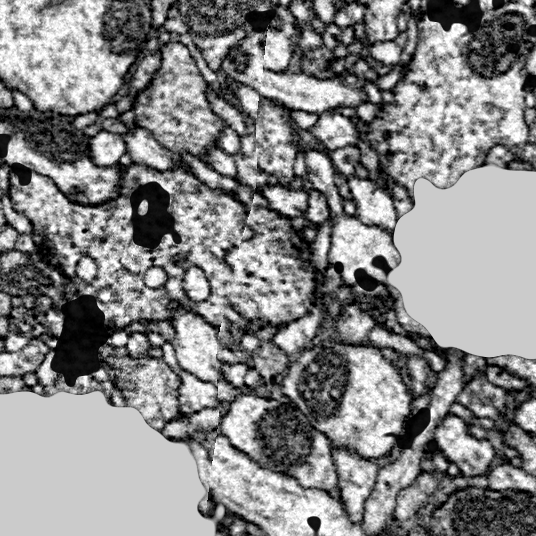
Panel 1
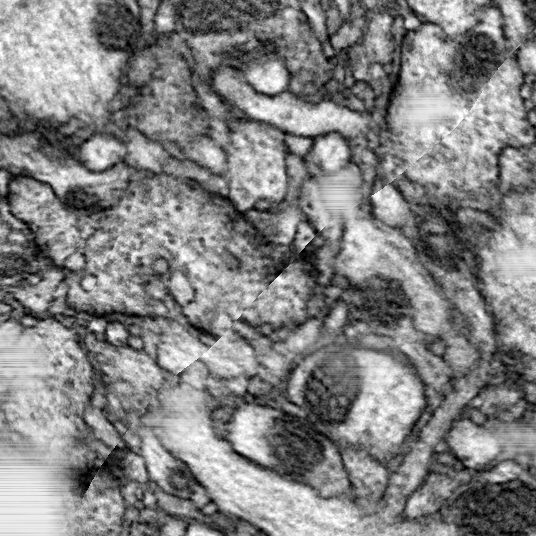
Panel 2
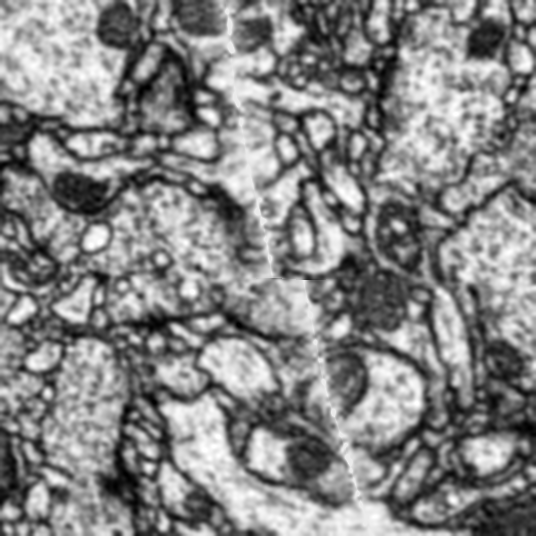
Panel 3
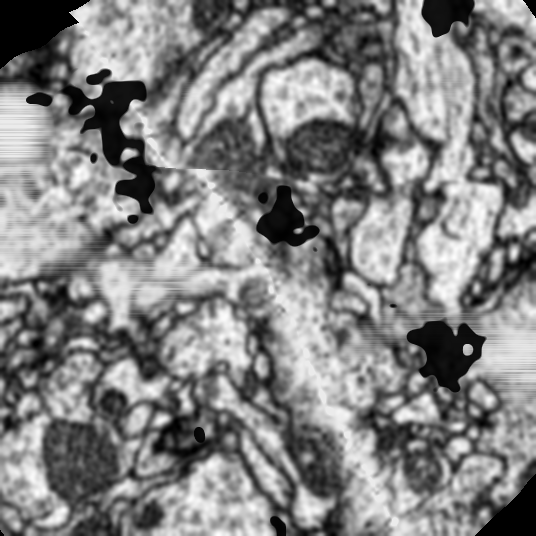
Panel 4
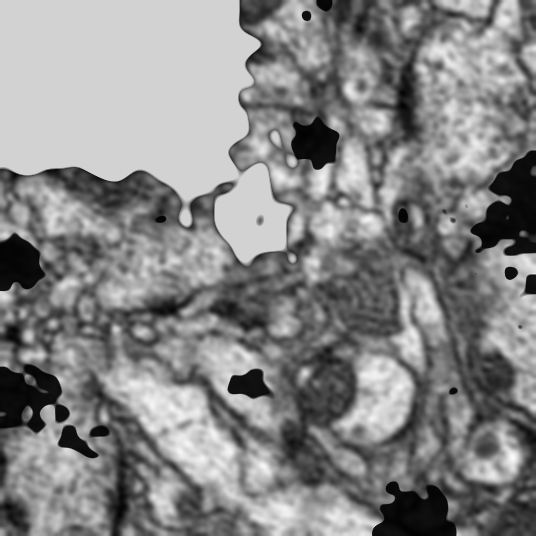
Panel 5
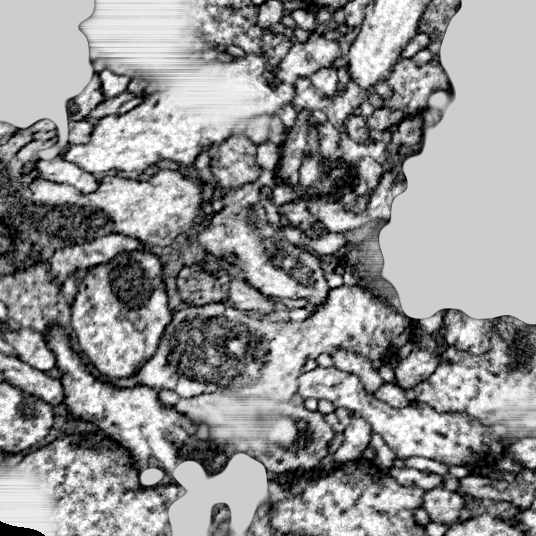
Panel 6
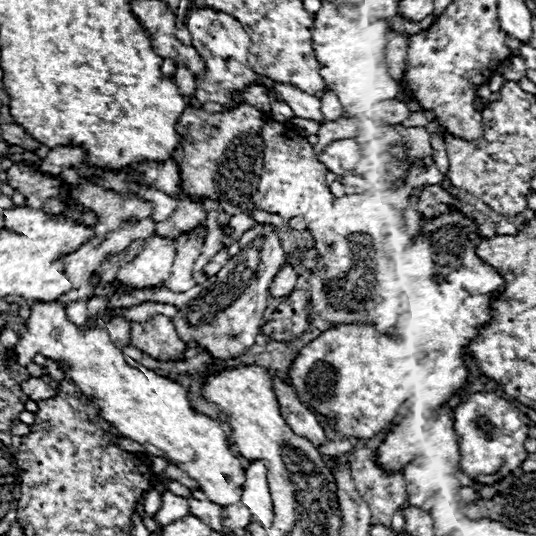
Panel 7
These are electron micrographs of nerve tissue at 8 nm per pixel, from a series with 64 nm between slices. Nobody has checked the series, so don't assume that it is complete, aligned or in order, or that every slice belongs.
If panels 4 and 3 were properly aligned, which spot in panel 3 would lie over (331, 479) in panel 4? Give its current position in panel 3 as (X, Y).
(68, 192)

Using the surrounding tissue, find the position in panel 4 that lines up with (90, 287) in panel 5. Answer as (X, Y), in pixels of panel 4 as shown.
(396, 394)

